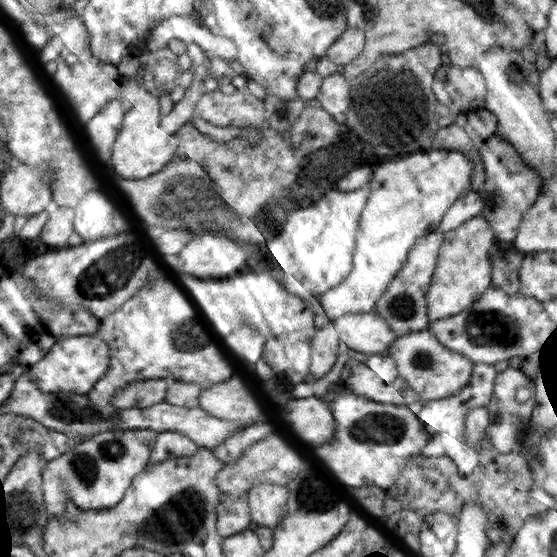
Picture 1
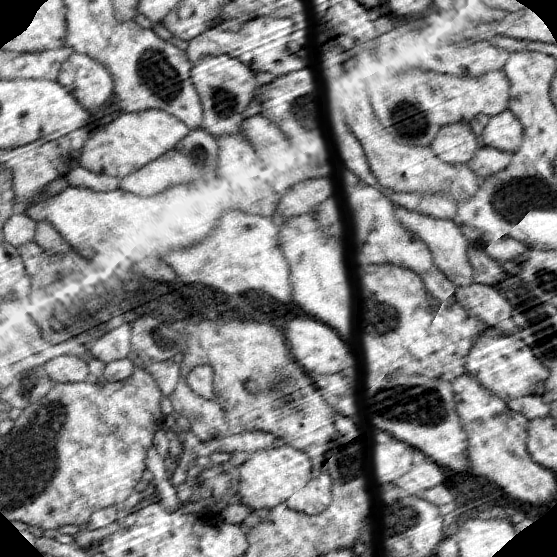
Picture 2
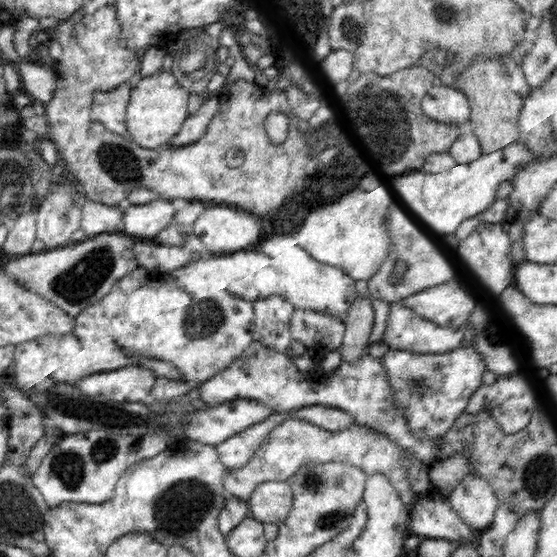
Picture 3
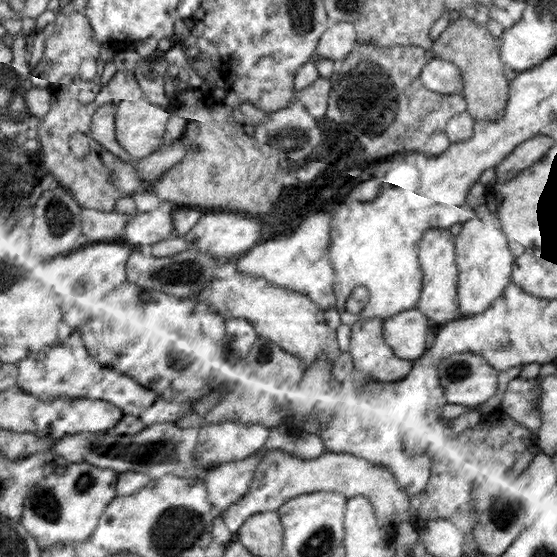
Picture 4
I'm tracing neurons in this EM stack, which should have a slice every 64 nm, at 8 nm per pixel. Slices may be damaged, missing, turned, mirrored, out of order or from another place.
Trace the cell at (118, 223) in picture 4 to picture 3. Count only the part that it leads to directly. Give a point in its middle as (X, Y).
(97, 219)

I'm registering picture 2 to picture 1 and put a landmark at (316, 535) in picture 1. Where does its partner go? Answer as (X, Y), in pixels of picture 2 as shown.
(444, 91)

